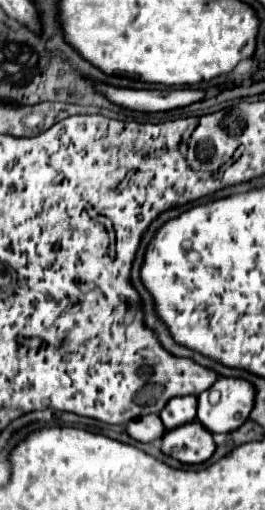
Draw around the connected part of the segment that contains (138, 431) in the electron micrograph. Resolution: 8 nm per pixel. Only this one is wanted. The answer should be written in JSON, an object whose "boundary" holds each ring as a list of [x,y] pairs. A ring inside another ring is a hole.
{"boundary":[[[149,414],[149,416],[129,422],[127,434],[139,442],[153,442],[165,434],[165,426],[157,414]]]}

